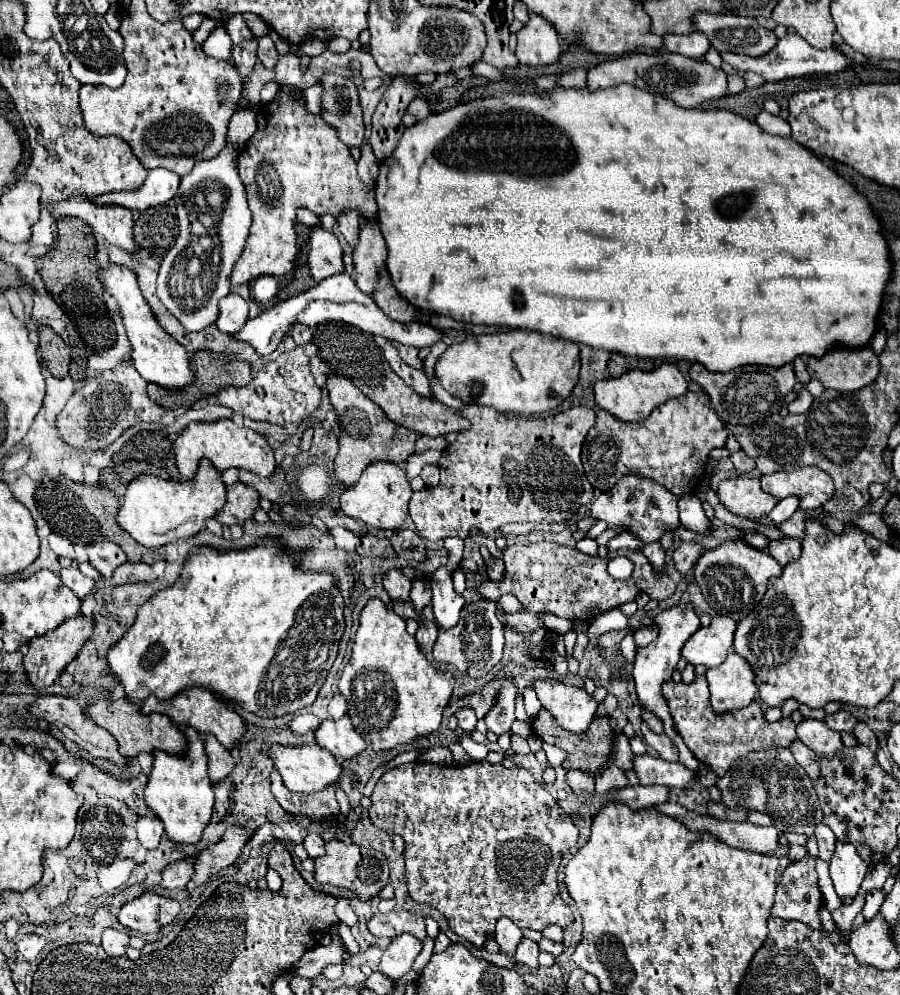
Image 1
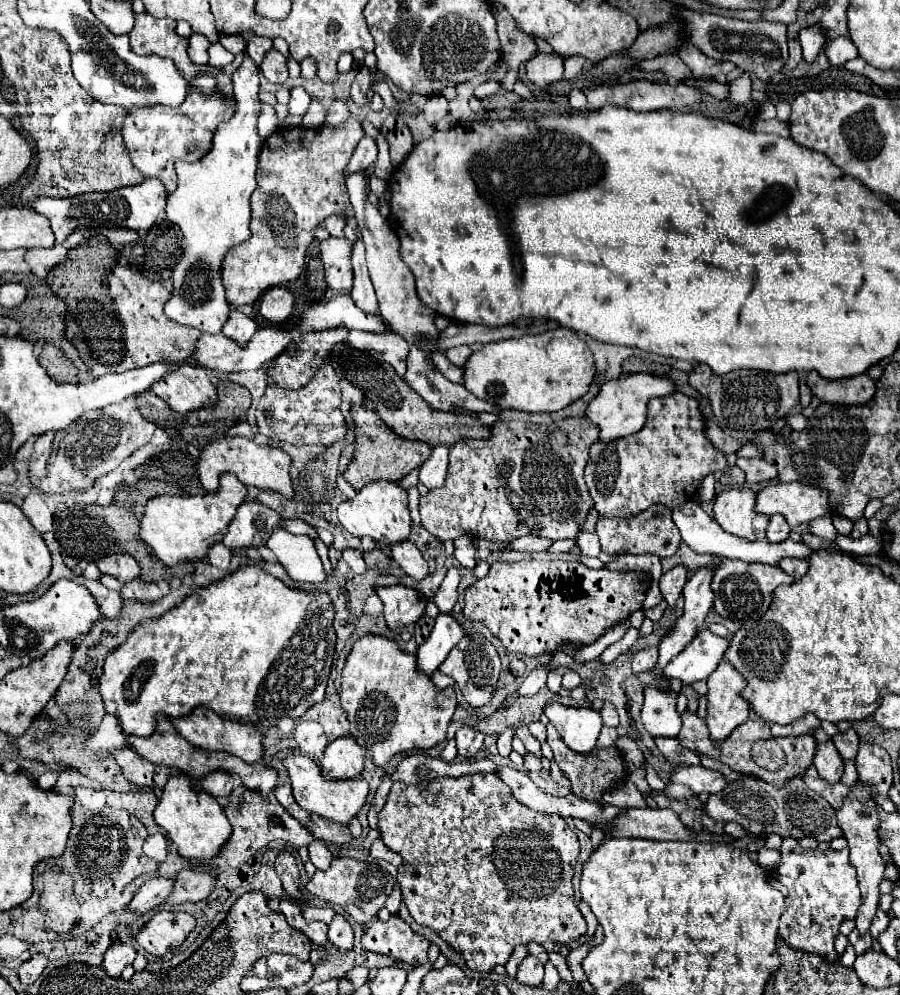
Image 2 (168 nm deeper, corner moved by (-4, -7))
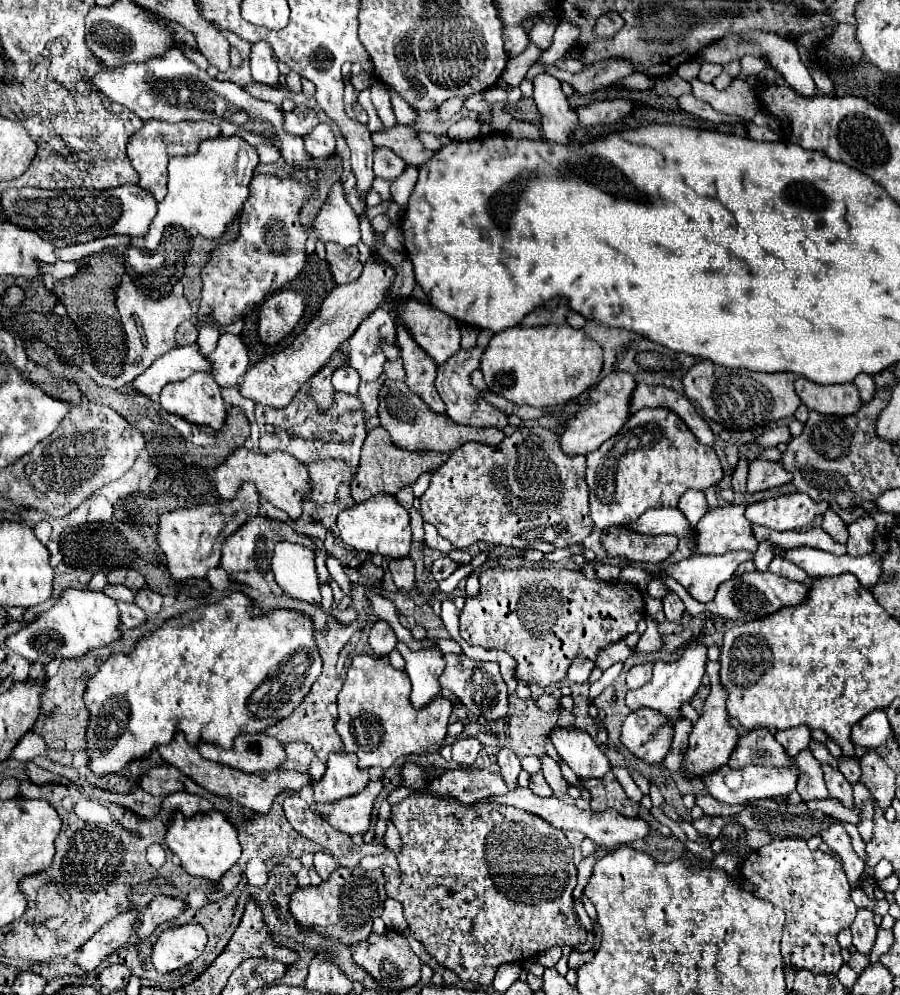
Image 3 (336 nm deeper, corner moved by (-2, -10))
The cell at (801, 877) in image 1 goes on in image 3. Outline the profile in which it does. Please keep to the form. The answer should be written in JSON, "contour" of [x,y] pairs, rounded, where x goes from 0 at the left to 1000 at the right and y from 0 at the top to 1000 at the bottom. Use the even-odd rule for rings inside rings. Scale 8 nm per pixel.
{"contour":[[[871,841],[871,843],[858,843],[853,849],[849,849],[842,855],[831,855],[822,865],[822,877],[829,879],[829,883],[840,891],[838,899],[847,899],[858,910],[869,912],[873,916],[873,928],[871,928],[867,945],[871,970],[880,974],[896,974],[907,980],[909,978],[929,980],[938,968],[933,962],[933,950],[929,946],[929,940],[931,936],[947,930],[953,916],[944,902],[944,889],[936,873],[936,867],[913,855],[900,855],[893,843]]]}

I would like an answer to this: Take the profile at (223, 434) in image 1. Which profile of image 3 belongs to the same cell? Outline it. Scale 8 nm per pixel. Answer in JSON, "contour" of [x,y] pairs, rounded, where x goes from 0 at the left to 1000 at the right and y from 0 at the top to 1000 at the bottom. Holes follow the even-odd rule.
{"contour":[[[267,449],[267,453],[260,453],[238,473],[238,483],[240,483],[240,493],[251,504],[258,504],[262,499],[262,495],[267,493],[267,489],[273,483],[278,483],[278,485],[282,485],[287,489],[291,502],[296,502],[304,510],[318,514],[322,518],[322,522],[331,522],[336,518],[336,504],[340,502],[340,497],[347,491],[342,471],[340,471],[338,465],[329,463],[329,459],[324,459],[320,455],[311,455],[311,453],[307,453],[302,457],[293,457],[293,455],[278,453],[273,449]]]}

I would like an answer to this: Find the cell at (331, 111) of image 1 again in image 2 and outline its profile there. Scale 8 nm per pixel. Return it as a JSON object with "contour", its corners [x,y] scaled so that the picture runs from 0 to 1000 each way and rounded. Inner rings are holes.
{"contour":[[[404,137],[404,139],[398,143],[396,151],[393,151],[393,155],[391,155],[391,159],[389,159],[389,165],[384,167],[384,175],[393,175],[393,173],[398,173],[398,171],[402,171],[402,169],[407,171],[409,167],[416,165],[418,155],[420,155],[418,143],[416,143],[413,139],[407,139],[407,137]]]}

